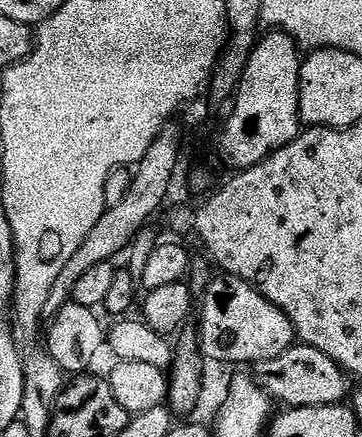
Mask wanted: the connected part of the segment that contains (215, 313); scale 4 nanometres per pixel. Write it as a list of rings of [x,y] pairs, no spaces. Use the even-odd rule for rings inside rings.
[[[234,275],[220,278],[210,282],[199,303],[199,350],[206,360],[256,365],[279,357],[279,353],[294,346],[295,332],[291,321],[279,308],[271,305],[271,301],[264,299],[253,284],[237,279]]]

